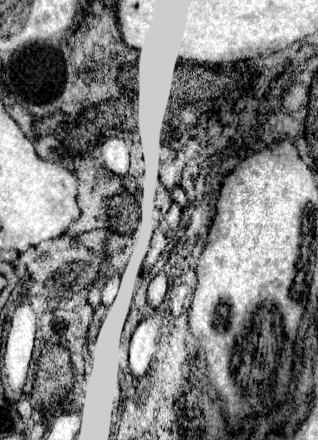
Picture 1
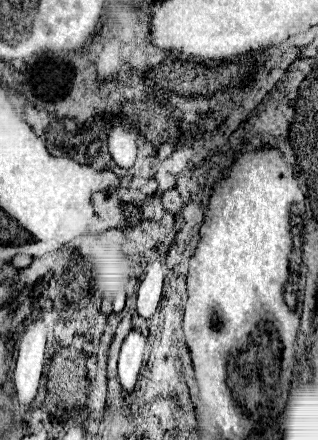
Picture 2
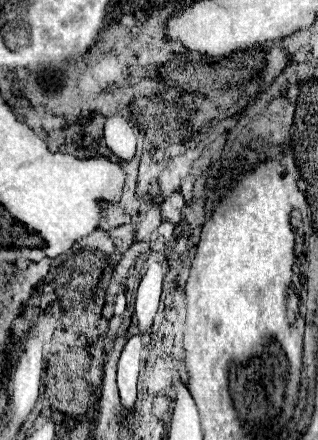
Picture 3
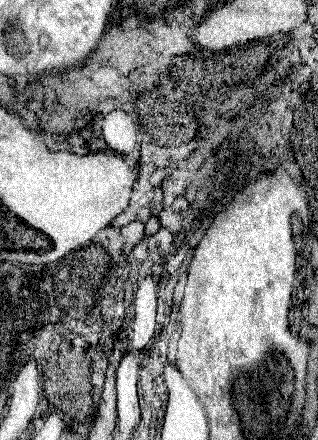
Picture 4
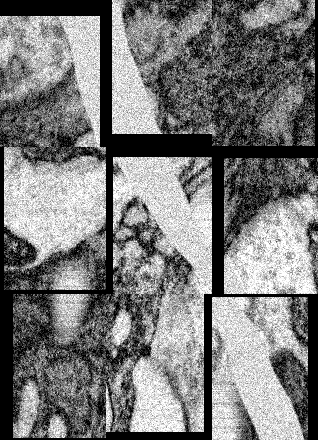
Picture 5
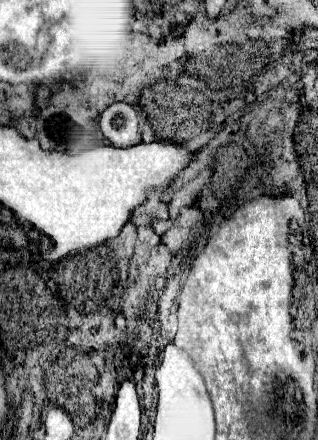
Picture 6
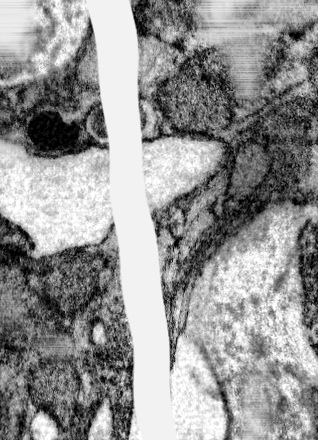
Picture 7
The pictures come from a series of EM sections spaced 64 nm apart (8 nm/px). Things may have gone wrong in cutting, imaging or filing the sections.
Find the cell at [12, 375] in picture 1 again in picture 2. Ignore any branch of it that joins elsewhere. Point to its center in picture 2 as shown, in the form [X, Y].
[27, 376]

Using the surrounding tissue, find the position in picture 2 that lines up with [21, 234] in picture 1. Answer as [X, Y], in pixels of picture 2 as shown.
[36, 237]

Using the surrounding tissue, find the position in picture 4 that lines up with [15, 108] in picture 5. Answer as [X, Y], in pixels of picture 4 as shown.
[43, 83]

